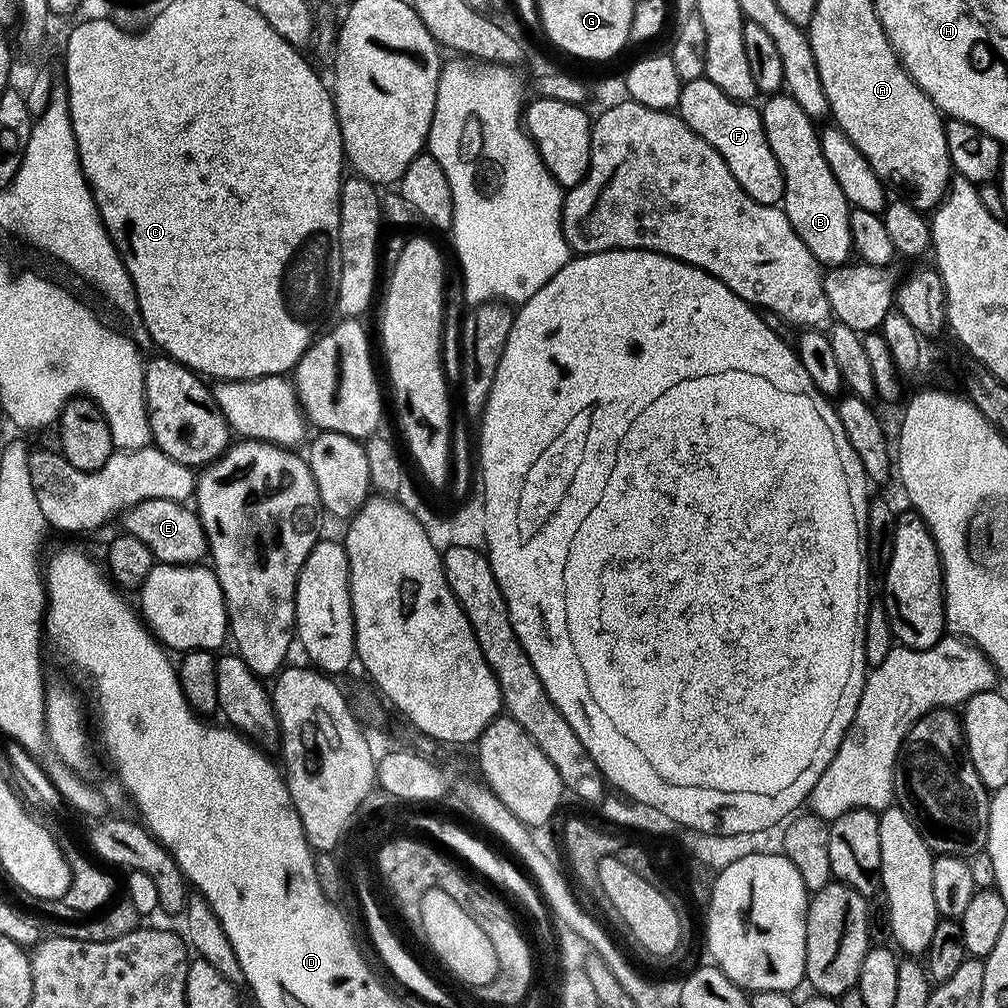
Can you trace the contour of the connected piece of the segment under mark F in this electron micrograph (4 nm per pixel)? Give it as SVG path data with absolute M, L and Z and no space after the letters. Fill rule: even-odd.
M701 78L683 81L678 115L694 134L700 135L724 159L730 174L734 174L734 178L742 186L742 190L750 194L750 198L754 198L760 204L779 205L784 198L784 175L778 166L778 158L770 146L768 135L764 133L763 115L757 109L755 112L752 107L751 103L730 98L722 89L714 86L714 82Z

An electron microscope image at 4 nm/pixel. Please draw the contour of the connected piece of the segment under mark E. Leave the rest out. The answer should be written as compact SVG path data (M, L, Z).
M147 500L127 513L126 532L137 536L162 564L194 564L209 551L204 524L187 503L178 500Z

